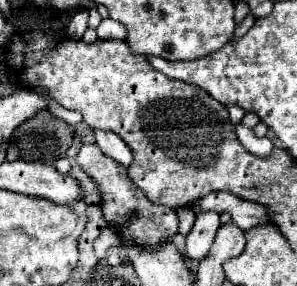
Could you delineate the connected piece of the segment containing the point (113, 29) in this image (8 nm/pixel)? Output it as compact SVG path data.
M110 17L102 19L102 23L100 23L100 27L96 29L96 33L98 33L100 39L120 39L120 41L126 39L126 29L124 29L124 25L118 25L118 21L112 21Z

